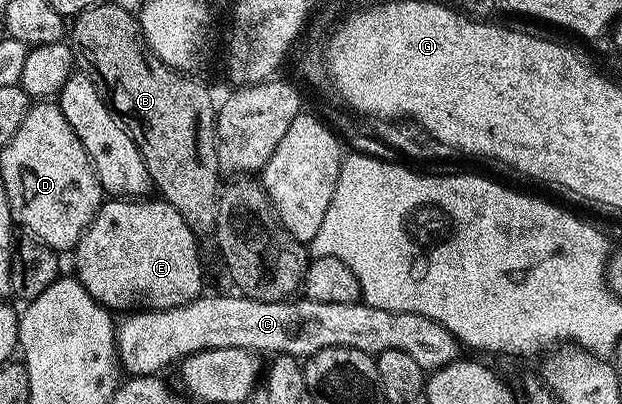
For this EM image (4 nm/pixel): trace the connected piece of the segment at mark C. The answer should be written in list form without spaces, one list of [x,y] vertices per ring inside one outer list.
[[[197,296],[192,302],[175,308],[159,308],[136,312],[127,320],[119,319],[116,324],[116,351],[118,362],[127,368],[130,376],[157,376],[165,373],[169,364],[177,365],[186,357],[198,351],[216,350],[218,347],[246,348],[259,354],[285,354],[299,358],[315,356],[325,348],[344,346],[361,352],[377,354],[384,350],[404,350],[426,373],[435,372],[437,368],[448,366],[459,359],[460,345],[457,338],[444,326],[432,322],[418,314],[404,314],[392,310],[380,310],[368,306],[365,302],[341,304],[340,302],[316,302],[305,298],[291,298],[280,302],[260,302],[249,300],[247,296]]]

